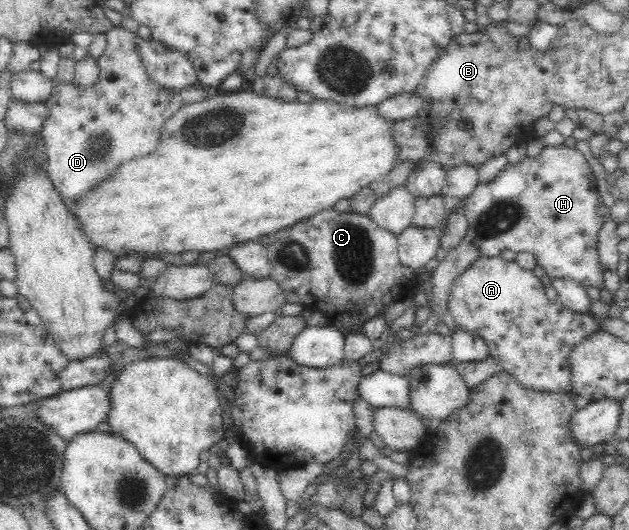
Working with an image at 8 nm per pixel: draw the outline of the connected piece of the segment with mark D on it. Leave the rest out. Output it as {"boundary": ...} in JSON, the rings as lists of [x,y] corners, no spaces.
{"boundary":[[[121,25],[108,29],[105,34],[107,45],[98,59],[99,76],[96,84],[90,88],[78,88],[74,84],[55,81],[51,97],[45,102],[49,117],[40,131],[48,157],[45,169],[54,189],[63,200],[74,201],[105,177],[116,173],[116,169],[120,169],[120,165],[126,161],[156,151],[164,123],[174,117],[184,105],[204,101],[212,94],[212,91],[197,85],[180,91],[160,88],[144,69],[137,52],[137,34]]]}

